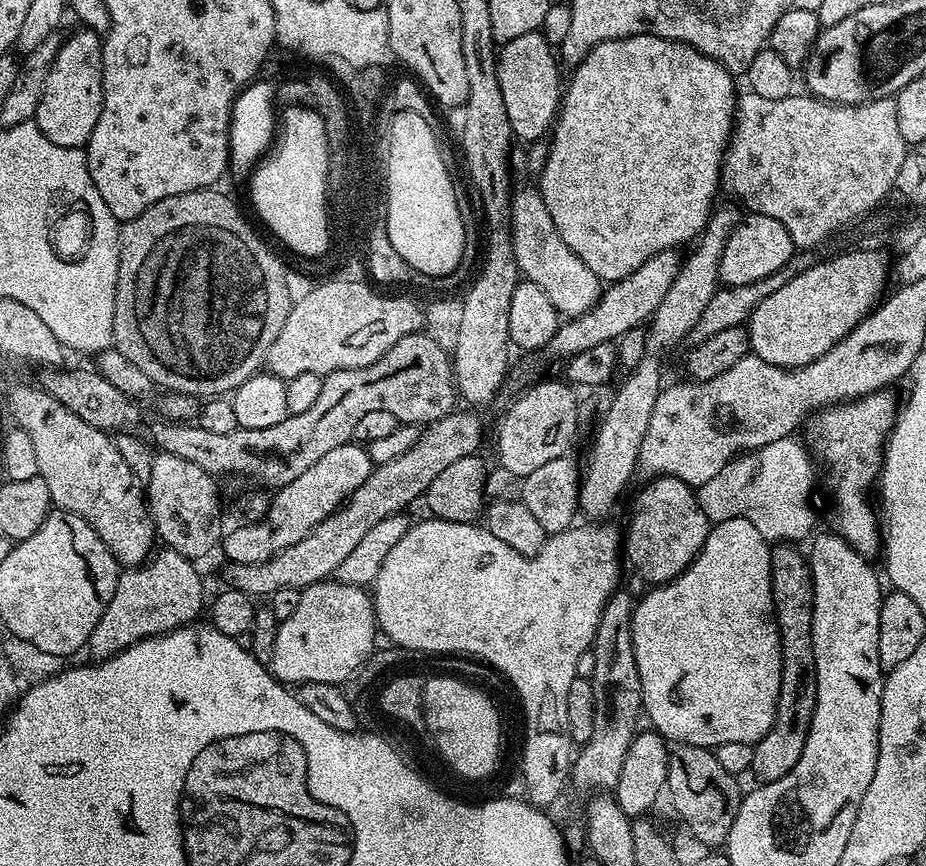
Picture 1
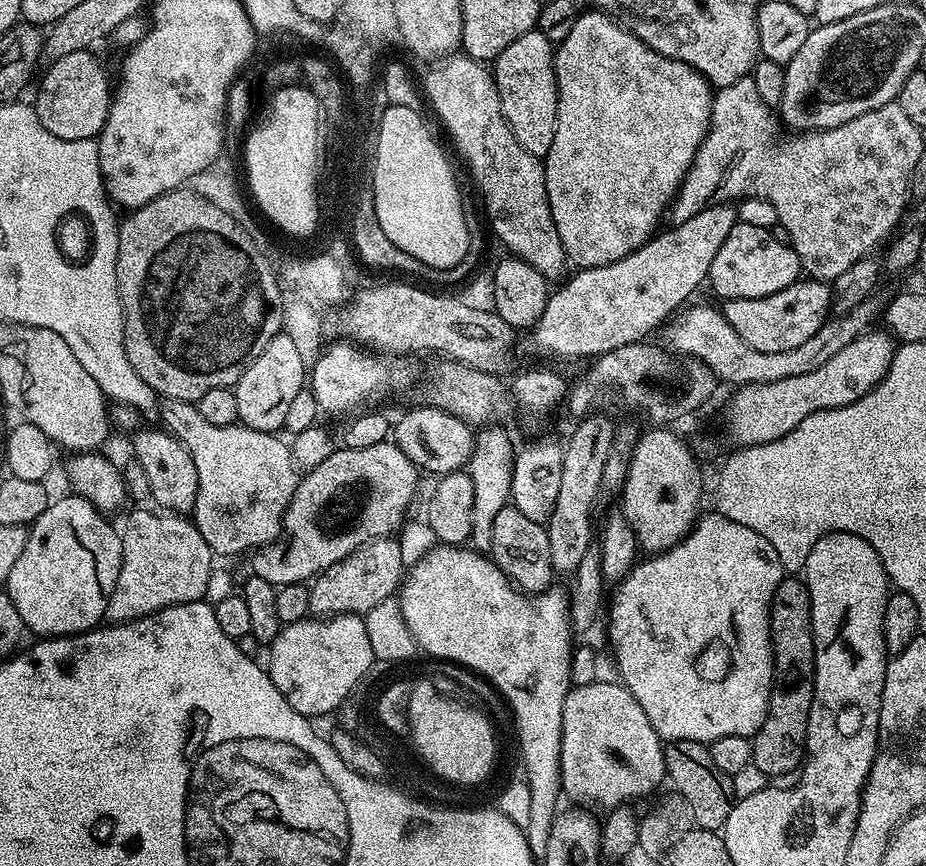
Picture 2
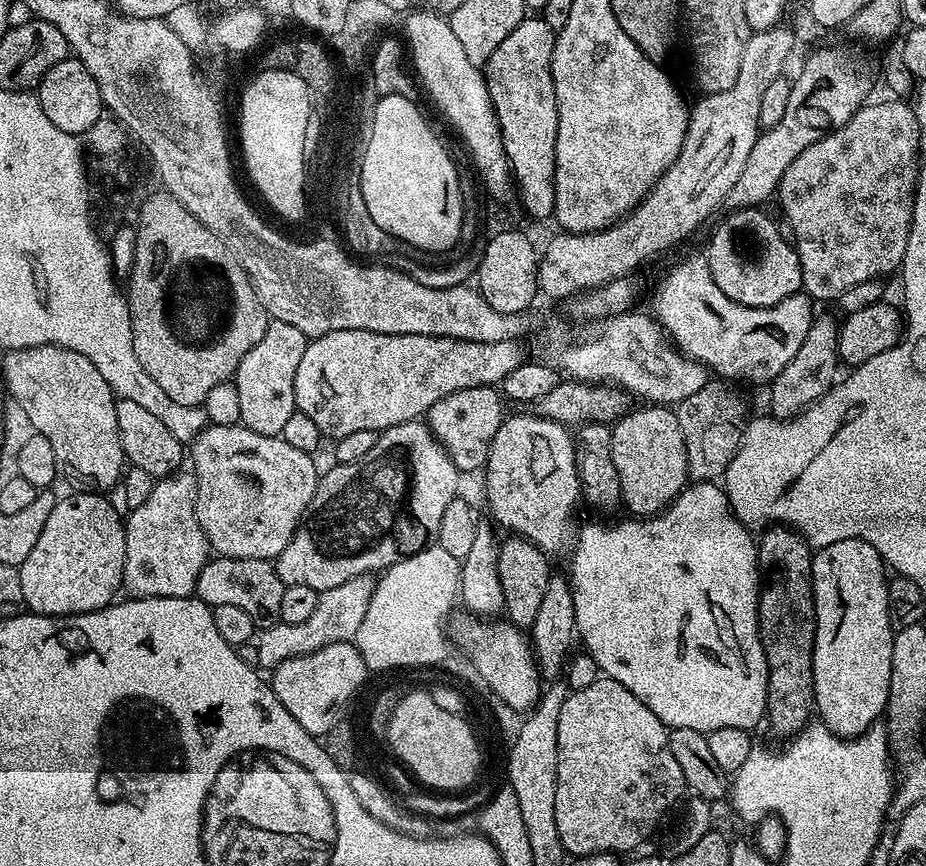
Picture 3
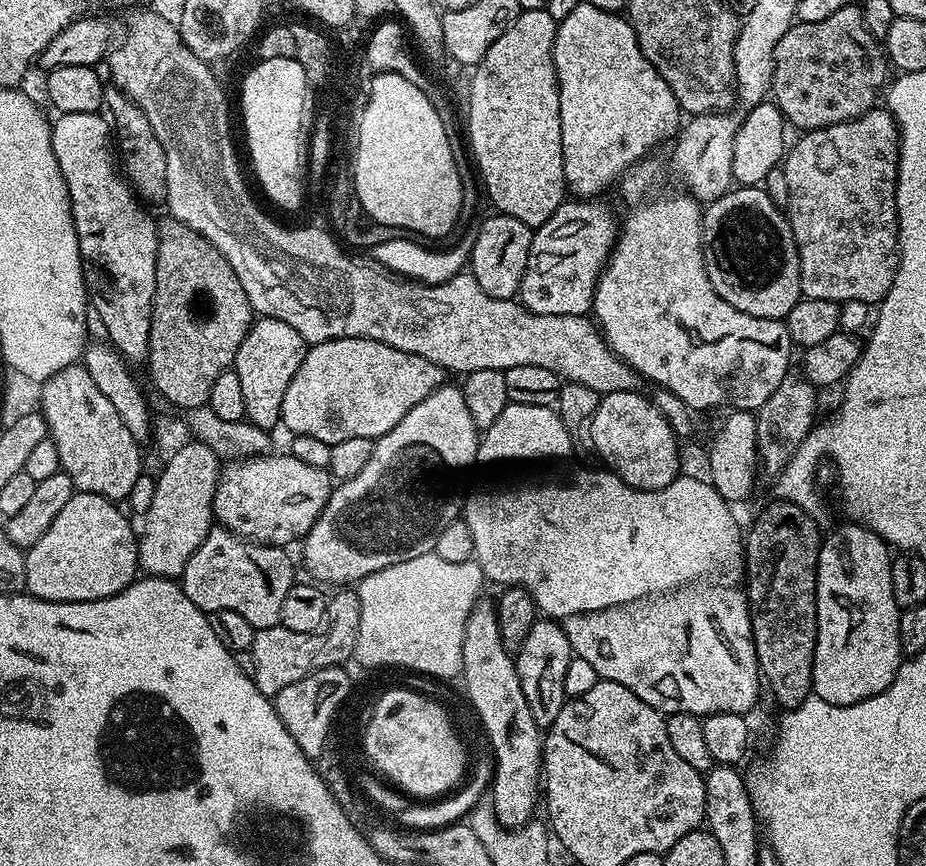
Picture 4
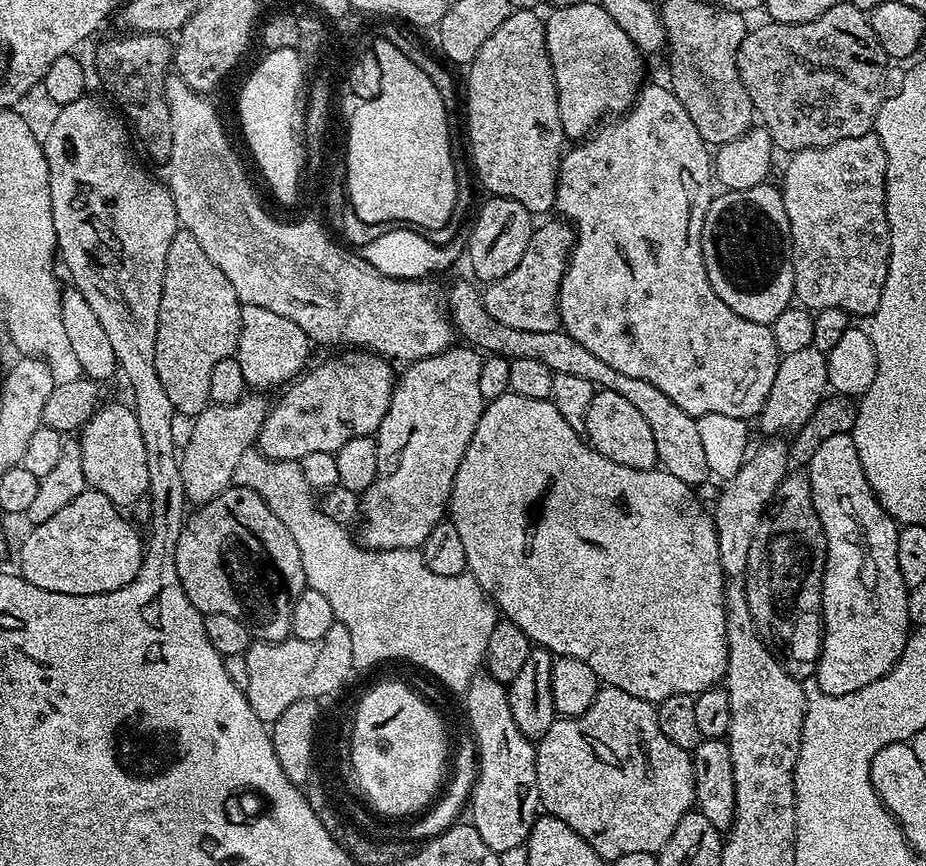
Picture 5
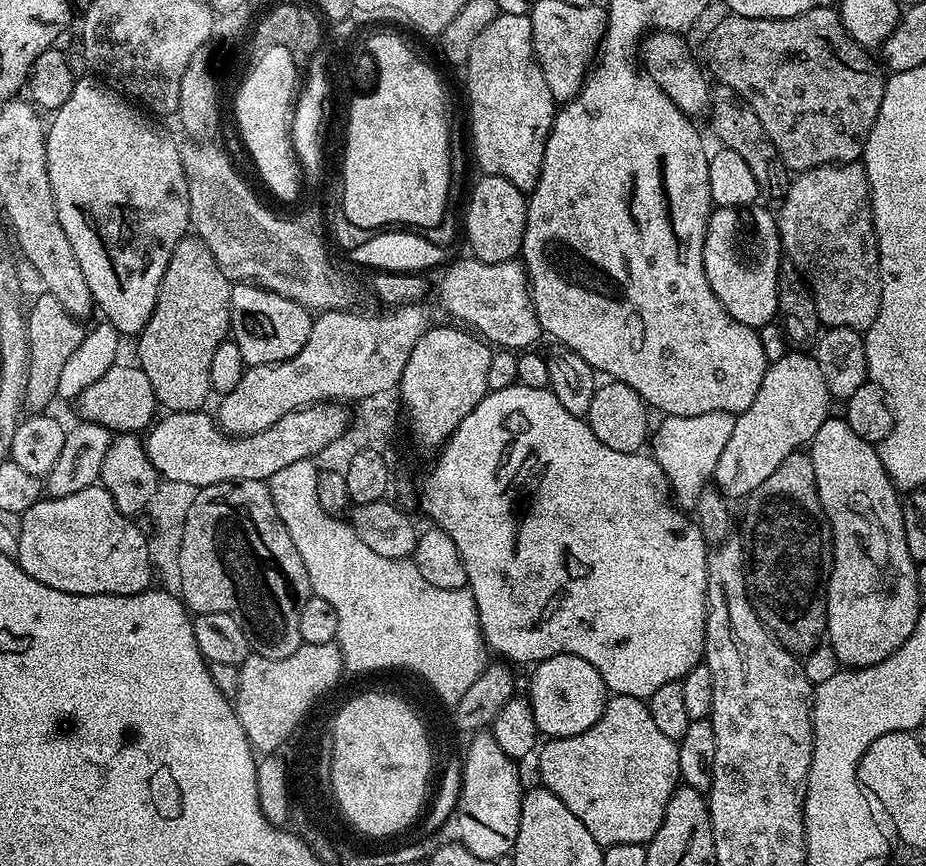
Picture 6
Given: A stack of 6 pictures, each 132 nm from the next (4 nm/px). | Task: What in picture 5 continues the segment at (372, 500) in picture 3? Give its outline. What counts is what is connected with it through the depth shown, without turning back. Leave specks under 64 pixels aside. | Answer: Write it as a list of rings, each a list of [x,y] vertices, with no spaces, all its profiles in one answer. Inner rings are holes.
[[[453,346],[451,348],[446,349],[444,352],[439,352],[438,354],[434,354],[433,356],[427,356],[426,358],[422,358],[421,360],[413,360],[411,363],[407,365],[408,368],[404,372],[404,377],[397,379],[395,381],[394,387],[392,389],[392,397],[390,398],[390,410],[386,410],[386,418],[382,418],[382,422],[380,423],[379,430],[376,431],[376,445],[378,446],[378,474],[374,474],[374,482],[370,482],[370,486],[362,493],[360,496],[360,514],[359,514],[359,524],[358,529],[360,528],[360,536],[358,532],[358,540],[363,547],[377,552],[378,550],[406,550],[407,548],[415,548],[419,549],[421,544],[426,542],[426,534],[430,534],[430,530],[434,530],[434,526],[439,524],[441,520],[445,519],[446,513],[450,508],[450,501],[452,498],[452,487],[454,486],[454,478],[458,474],[458,466],[462,462],[462,454],[466,454],[466,446],[470,446],[470,438],[474,434],[474,430],[478,426],[478,418],[482,418],[482,414],[484,413],[484,405],[485,401],[482,398],[482,390],[478,390],[478,377],[482,371],[482,362],[484,361],[484,356],[481,355],[477,349],[471,346]]]

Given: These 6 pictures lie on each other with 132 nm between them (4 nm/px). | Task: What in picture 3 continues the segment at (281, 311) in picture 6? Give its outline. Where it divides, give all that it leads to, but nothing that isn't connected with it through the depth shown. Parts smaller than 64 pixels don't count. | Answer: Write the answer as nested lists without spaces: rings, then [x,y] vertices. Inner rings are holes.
[[[272,320],[266,334],[262,334],[262,342],[258,342],[258,346],[254,346],[254,350],[250,350],[237,366],[234,382],[238,386],[238,407],[242,409],[240,423],[254,430],[254,434],[279,436],[290,414],[298,410],[294,374],[298,374],[298,362],[302,362],[302,354],[306,354],[308,341],[309,337],[304,336],[298,326]]]

